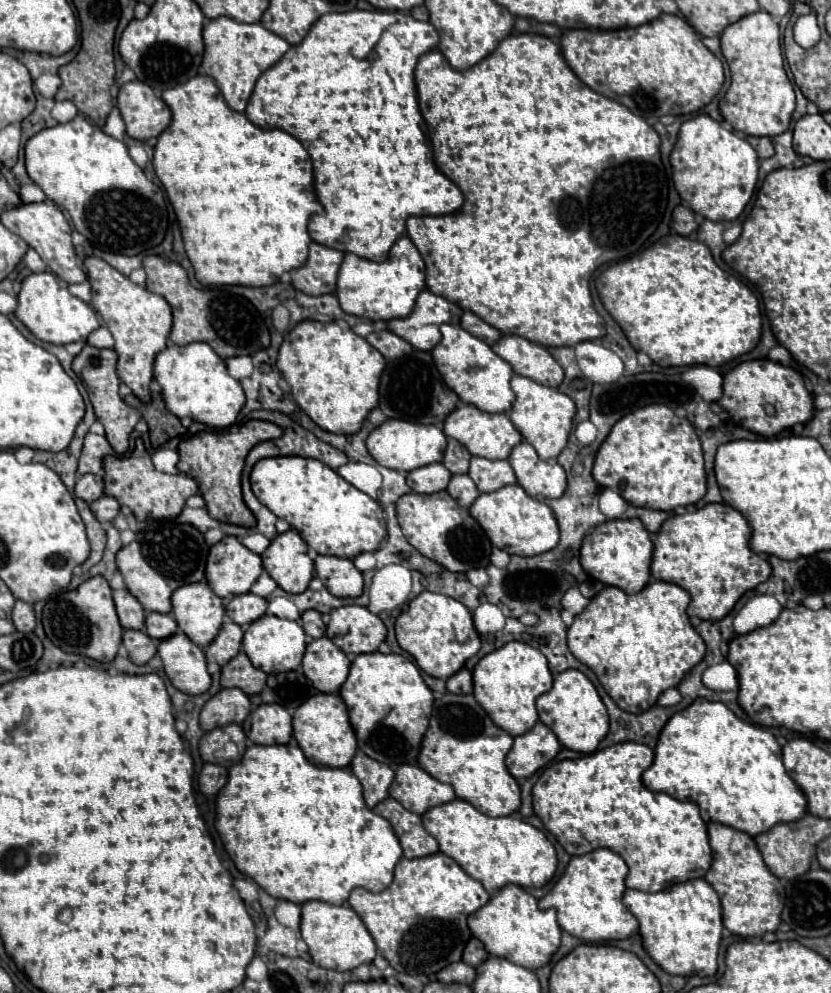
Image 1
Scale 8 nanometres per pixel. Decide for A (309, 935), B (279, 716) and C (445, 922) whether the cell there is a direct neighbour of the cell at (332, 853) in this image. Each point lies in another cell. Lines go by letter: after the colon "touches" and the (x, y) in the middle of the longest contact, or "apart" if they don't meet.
A: touches (324, 902)
B: touches (270, 744)
C: touches (381, 890)

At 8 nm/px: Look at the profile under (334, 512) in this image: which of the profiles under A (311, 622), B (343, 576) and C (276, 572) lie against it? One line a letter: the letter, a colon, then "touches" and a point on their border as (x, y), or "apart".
A: apart
B: touches (334, 556)
C: touches (302, 538)

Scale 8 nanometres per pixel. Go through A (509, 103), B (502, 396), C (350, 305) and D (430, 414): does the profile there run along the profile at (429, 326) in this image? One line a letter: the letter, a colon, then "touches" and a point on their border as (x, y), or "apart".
A: touches (445, 298)
B: touches (441, 332)
C: touches (412, 309)
D: touches (422, 350)

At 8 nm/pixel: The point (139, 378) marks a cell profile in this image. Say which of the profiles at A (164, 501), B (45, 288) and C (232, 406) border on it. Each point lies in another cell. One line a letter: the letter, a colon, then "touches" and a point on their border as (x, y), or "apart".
A: apart
B: touches (97, 313)
C: touches (155, 358)

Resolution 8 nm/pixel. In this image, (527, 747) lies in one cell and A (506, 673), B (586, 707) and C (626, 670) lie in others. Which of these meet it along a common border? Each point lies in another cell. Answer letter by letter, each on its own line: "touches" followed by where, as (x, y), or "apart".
A: touches (527, 730)
B: touches (552, 731)
C: apart

